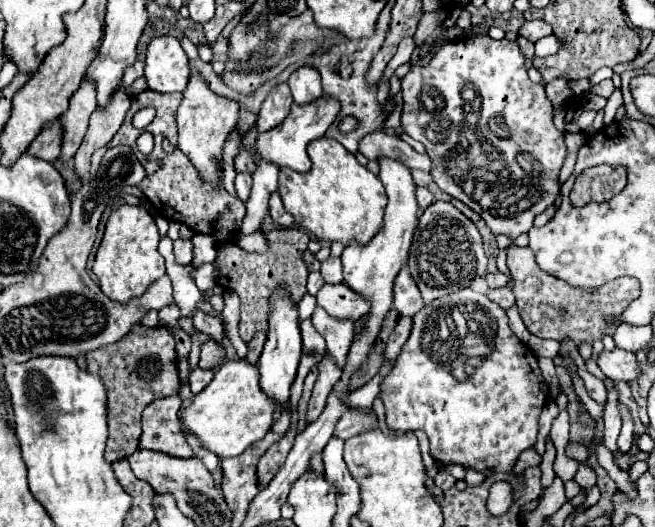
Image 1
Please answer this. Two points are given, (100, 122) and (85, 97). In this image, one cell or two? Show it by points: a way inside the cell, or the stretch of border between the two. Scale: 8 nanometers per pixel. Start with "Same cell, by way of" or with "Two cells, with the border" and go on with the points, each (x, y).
Two cells, with the border (72, 162), (86, 135), (90, 118), (95, 109), (97, 109)

